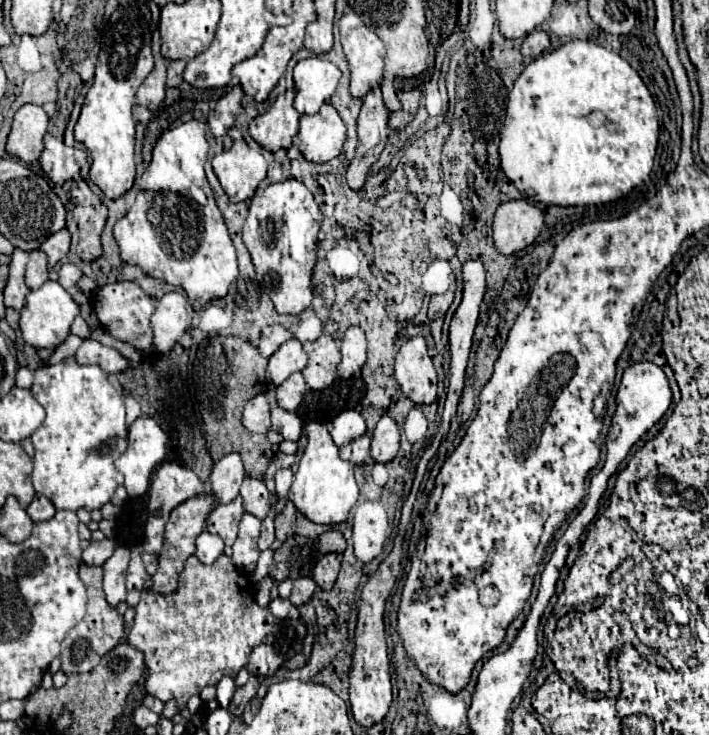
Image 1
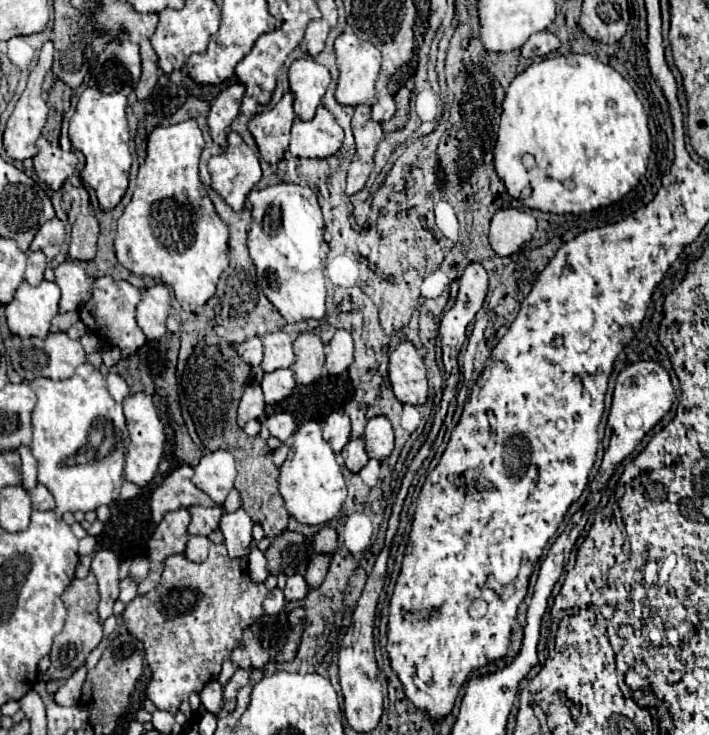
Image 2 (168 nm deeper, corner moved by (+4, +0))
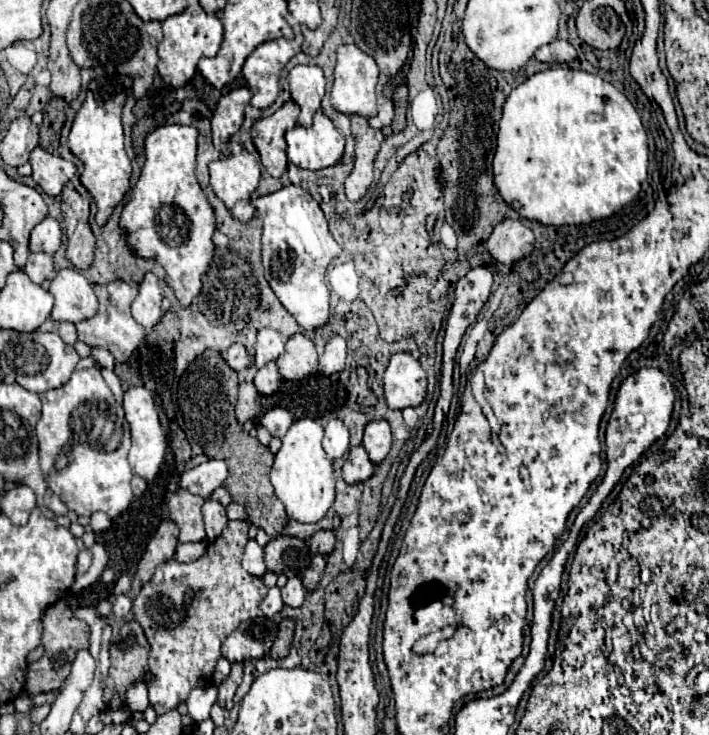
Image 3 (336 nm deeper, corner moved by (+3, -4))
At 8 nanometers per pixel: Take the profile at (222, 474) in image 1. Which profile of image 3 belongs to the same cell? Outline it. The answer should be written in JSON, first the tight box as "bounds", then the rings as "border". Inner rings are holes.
{"bounds":[178,459,228,497],"border":[[[210,459],[206,463],[200,463],[200,465],[184,471],[184,473],[180,473],[178,475],[178,483],[186,491],[190,491],[192,495],[210,497],[210,493],[214,489],[218,489],[224,483],[226,477],[228,477],[226,463]]]}

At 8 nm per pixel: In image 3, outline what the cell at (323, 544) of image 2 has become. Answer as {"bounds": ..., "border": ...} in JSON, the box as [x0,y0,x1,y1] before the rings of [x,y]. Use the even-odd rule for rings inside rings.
{"bounds":[310,531,334,555],"border":[[[318,531],[310,537],[310,553],[312,555],[330,555],[334,549],[334,533],[332,531]]]}

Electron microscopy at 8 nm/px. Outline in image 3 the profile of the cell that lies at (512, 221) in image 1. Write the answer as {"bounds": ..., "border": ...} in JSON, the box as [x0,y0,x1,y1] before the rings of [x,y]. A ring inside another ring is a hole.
{"bounds":[486,219,534,265],"border":[[[504,219],[494,227],[486,249],[498,263],[512,265],[530,255],[534,249],[534,233],[520,221]]]}

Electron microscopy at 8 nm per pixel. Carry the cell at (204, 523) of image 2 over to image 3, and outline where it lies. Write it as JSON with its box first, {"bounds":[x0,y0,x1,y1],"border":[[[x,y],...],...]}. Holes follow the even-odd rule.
{"bounds":[168,489,204,543],"border":[[[176,489],[168,499],[168,519],[178,525],[180,543],[204,541],[204,517],[202,517],[204,499],[188,493],[186,489]]]}

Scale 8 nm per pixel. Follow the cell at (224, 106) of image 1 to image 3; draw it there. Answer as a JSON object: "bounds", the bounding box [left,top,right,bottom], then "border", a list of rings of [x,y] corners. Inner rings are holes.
{"bounds":[212,87,252,153],"border":[[[238,87],[228,95],[222,95],[212,117],[212,139],[214,147],[222,153],[228,153],[230,137],[240,129],[244,121],[244,107],[250,101],[252,93],[248,87]]]}

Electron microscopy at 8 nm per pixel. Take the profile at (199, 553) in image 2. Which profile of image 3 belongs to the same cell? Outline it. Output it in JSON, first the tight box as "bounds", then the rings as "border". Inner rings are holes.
{"bounds":[174,541,206,563],"border":[[[198,541],[198,543],[182,543],[182,545],[176,547],[174,559],[180,561],[180,563],[190,563],[190,561],[196,561],[204,551],[206,551],[206,543],[202,543],[202,541]]]}

